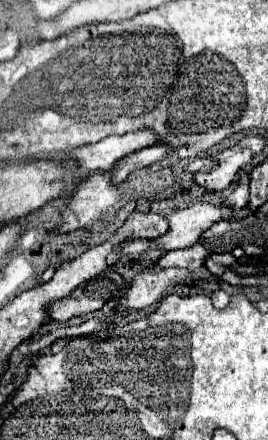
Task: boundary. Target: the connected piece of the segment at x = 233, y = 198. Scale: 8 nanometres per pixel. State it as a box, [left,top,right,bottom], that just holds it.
[223,170,250,212]

